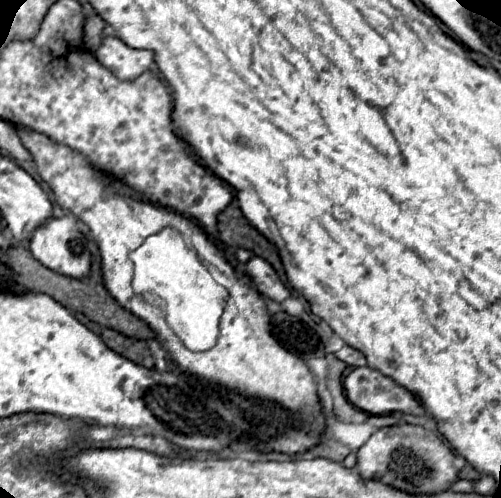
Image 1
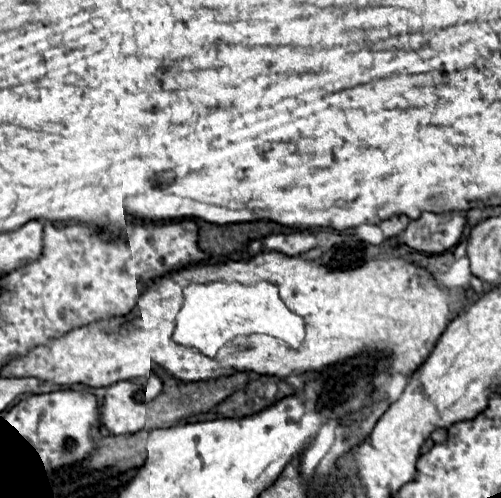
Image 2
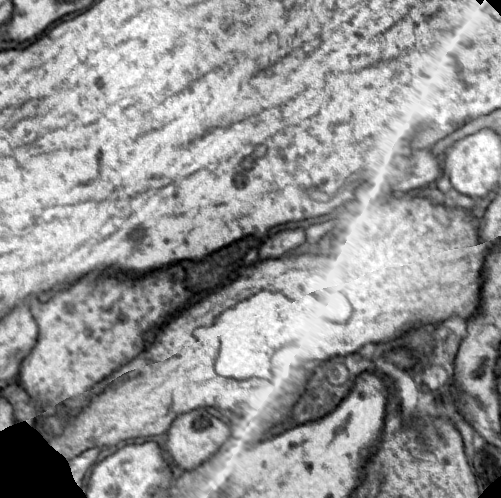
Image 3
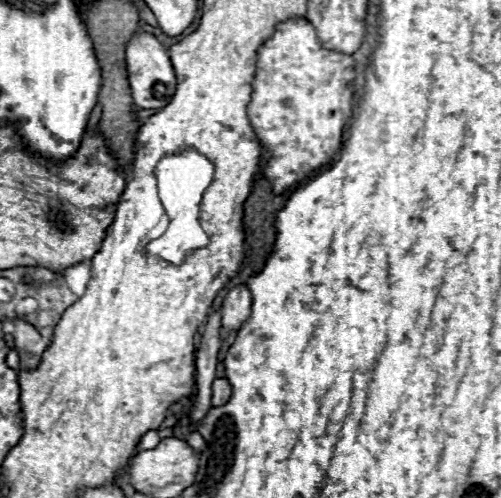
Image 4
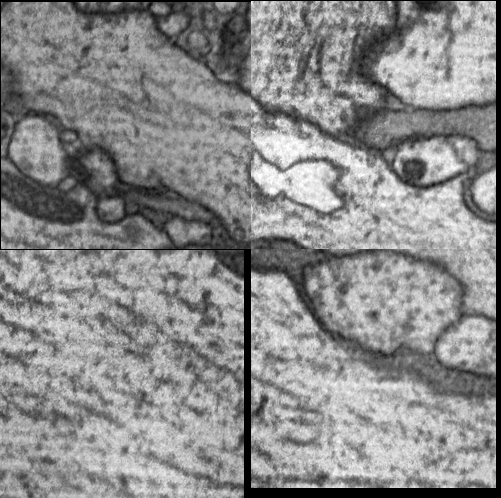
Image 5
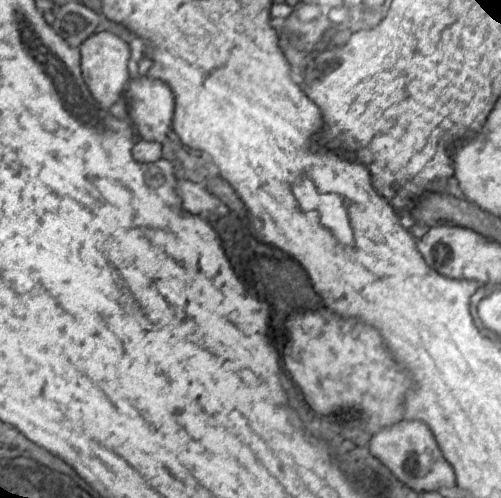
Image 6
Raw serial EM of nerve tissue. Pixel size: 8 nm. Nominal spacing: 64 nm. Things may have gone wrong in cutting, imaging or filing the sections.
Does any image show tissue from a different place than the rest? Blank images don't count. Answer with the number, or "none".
none

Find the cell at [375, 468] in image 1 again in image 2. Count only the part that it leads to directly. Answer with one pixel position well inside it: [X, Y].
[500, 244]

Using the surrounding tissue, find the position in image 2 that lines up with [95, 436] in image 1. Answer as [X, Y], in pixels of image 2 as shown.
[302, 477]

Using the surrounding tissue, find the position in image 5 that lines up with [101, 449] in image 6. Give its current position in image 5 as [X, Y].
[199, 496]

